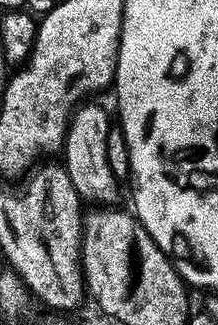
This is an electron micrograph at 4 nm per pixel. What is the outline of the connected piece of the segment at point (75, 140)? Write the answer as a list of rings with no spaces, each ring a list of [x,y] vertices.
[[[87,102],[71,118],[67,127],[67,143],[61,149],[62,163],[67,169],[73,186],[77,186],[77,194],[84,201],[93,202],[95,206],[114,205],[119,196],[121,182],[113,174],[109,166],[109,134],[113,127],[113,116],[106,112],[99,102]]]

